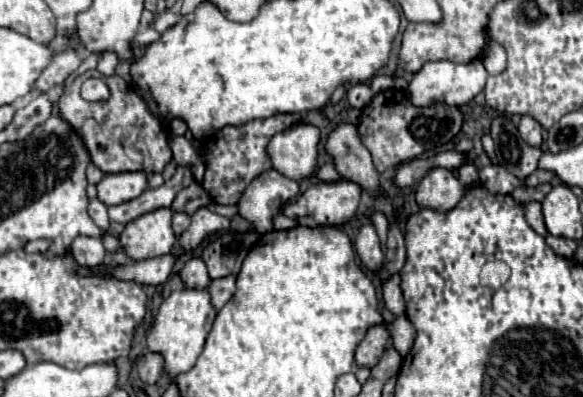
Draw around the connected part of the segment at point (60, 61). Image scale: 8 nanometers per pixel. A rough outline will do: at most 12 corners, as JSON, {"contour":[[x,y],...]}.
{"contour":[[79,48],[55,54],[35,82],[47,92],[79,68]]}

